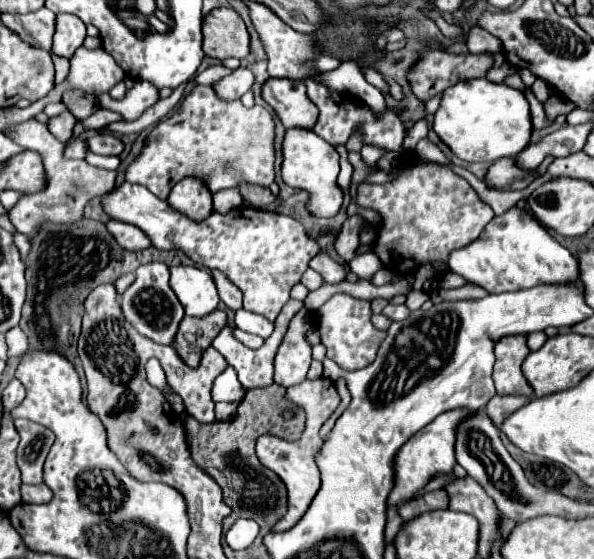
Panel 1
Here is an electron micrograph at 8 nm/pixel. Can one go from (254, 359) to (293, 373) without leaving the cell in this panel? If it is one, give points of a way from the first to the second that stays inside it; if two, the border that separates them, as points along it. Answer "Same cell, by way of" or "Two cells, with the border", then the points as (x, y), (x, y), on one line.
Two cells, with the border (274, 383), (274, 355), (277, 355), (278, 347), (281, 346), (282, 339), (285, 339), (291, 320), (304, 307)

